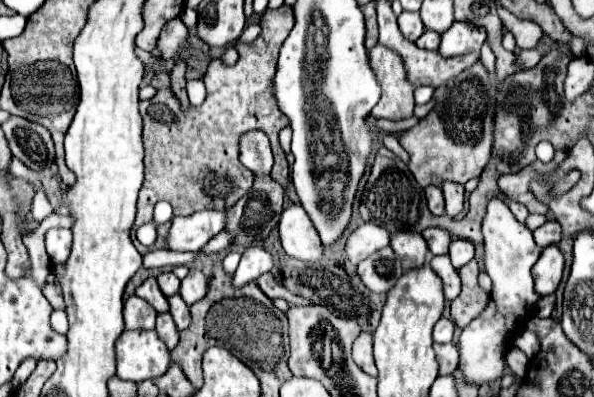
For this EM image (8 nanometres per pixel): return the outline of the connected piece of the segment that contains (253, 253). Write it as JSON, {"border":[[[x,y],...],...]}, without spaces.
{"border":[[[251,245],[243,251],[241,263],[233,275],[233,285],[245,285],[249,281],[255,281],[259,275],[271,271],[271,267],[273,255],[261,245]]]}

